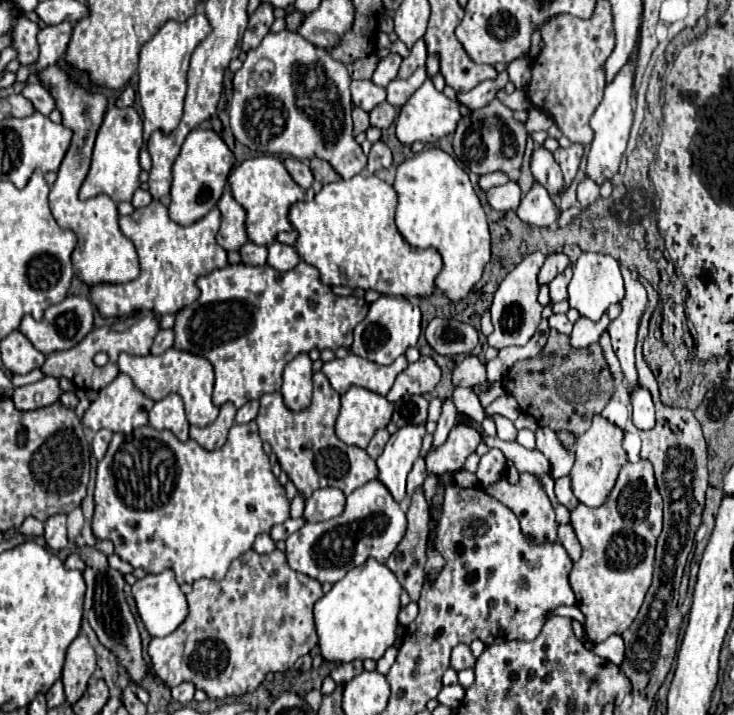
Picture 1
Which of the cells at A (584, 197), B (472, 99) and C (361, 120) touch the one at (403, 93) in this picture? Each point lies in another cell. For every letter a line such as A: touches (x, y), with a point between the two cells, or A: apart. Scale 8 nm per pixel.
A: apart
B: apart
C: apart

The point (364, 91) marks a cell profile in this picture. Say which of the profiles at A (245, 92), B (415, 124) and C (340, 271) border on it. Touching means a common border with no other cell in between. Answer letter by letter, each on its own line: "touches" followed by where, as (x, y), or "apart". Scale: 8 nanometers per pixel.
A: touches (350, 92)
B: apart
C: apart

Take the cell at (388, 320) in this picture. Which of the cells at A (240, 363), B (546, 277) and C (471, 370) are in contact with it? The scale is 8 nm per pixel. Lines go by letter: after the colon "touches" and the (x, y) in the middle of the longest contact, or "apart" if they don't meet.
A: touches (357, 324)
B: apart
C: apart

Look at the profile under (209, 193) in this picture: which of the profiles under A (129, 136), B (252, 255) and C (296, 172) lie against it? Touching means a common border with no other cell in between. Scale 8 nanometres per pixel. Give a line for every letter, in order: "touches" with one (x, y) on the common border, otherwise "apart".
A: apart
B: apart
C: apart

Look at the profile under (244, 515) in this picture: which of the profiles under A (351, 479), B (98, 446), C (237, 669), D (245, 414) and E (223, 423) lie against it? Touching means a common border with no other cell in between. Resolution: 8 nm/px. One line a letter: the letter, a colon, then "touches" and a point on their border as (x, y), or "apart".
A: touches (258, 431)
B: touches (107, 447)
C: touches (227, 570)
D: touches (245, 422)
E: touches (210, 449)

